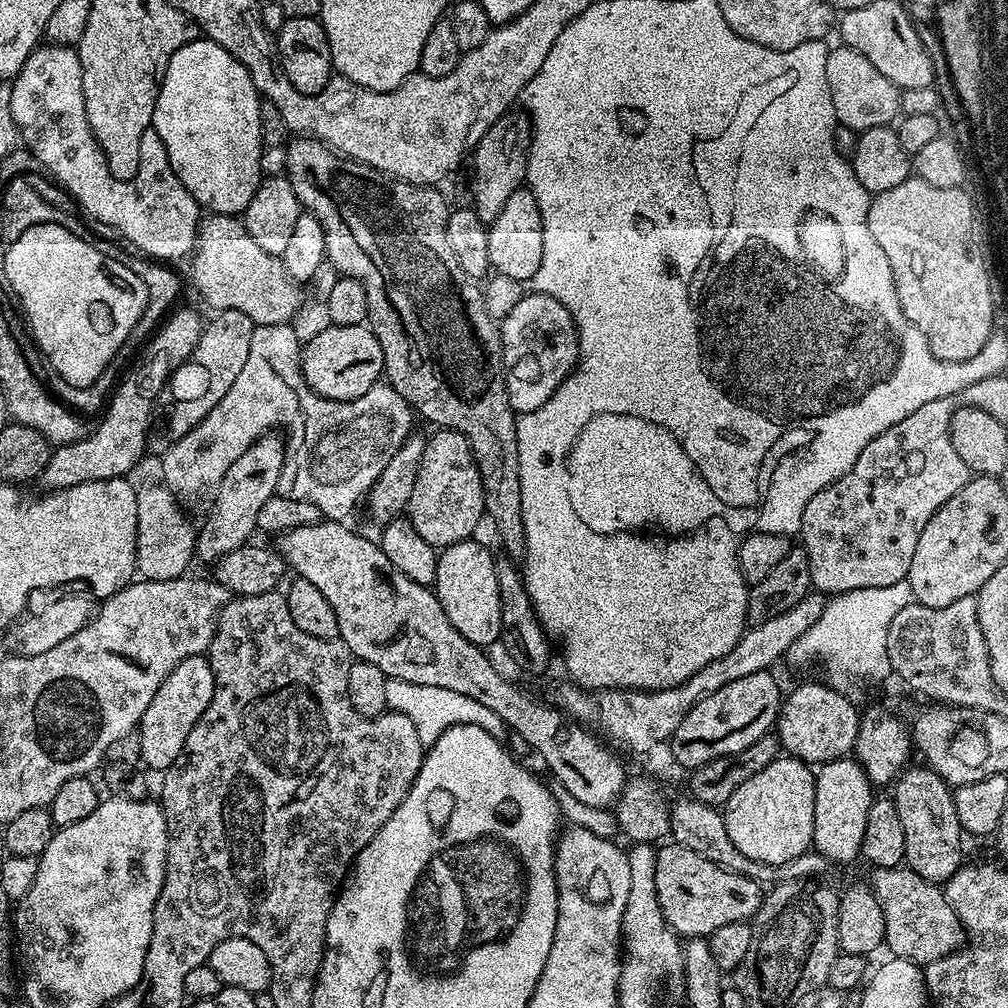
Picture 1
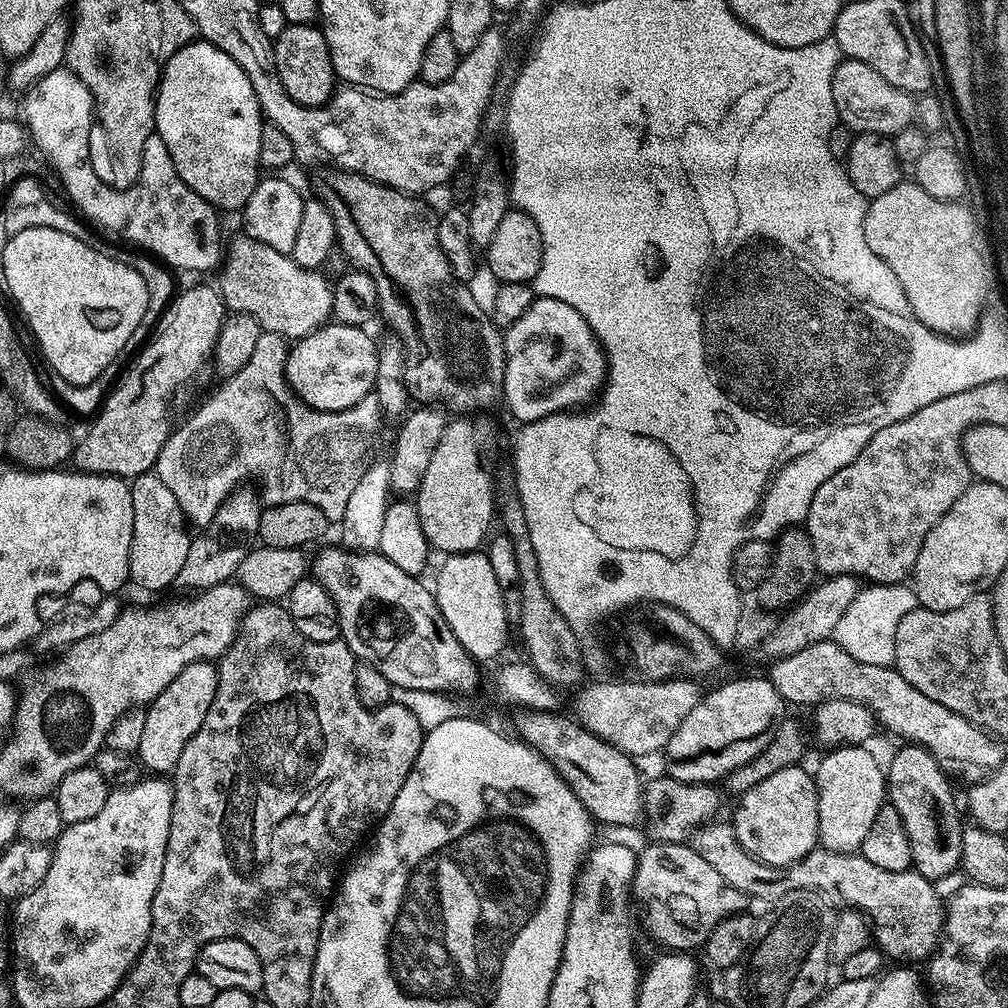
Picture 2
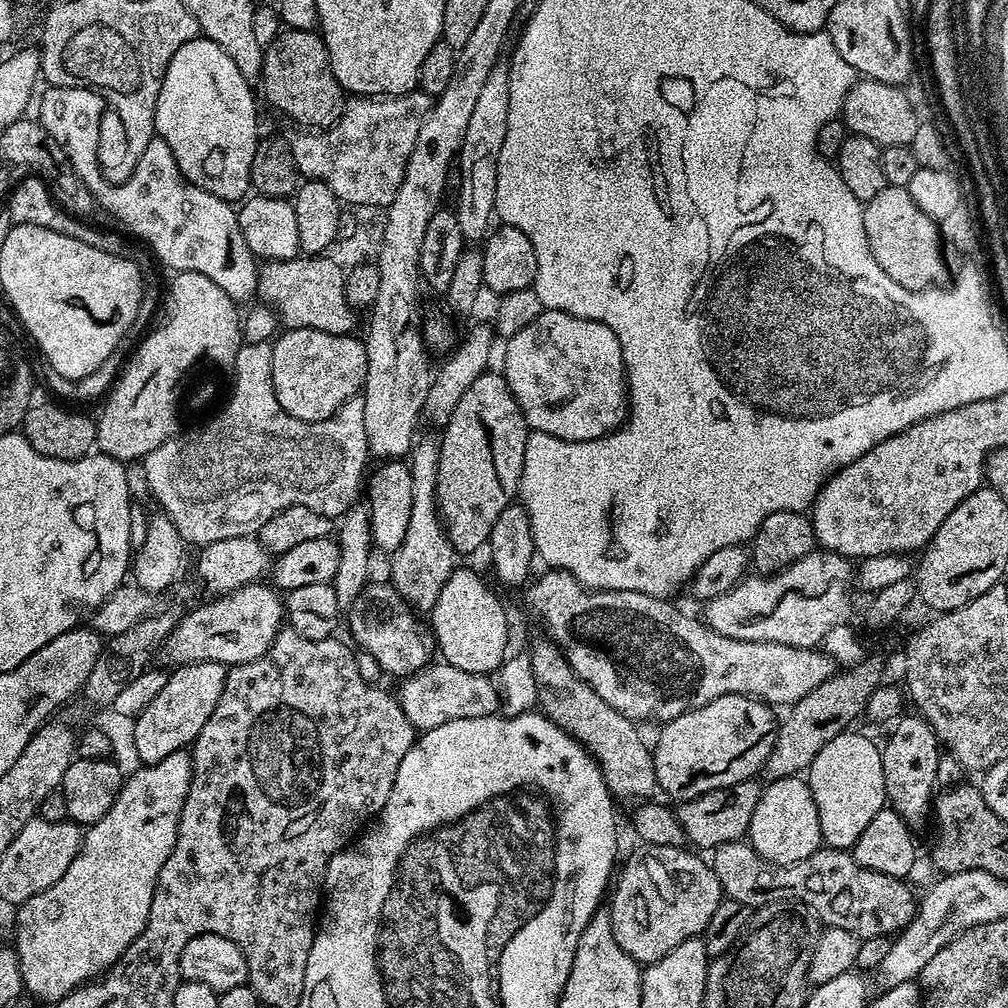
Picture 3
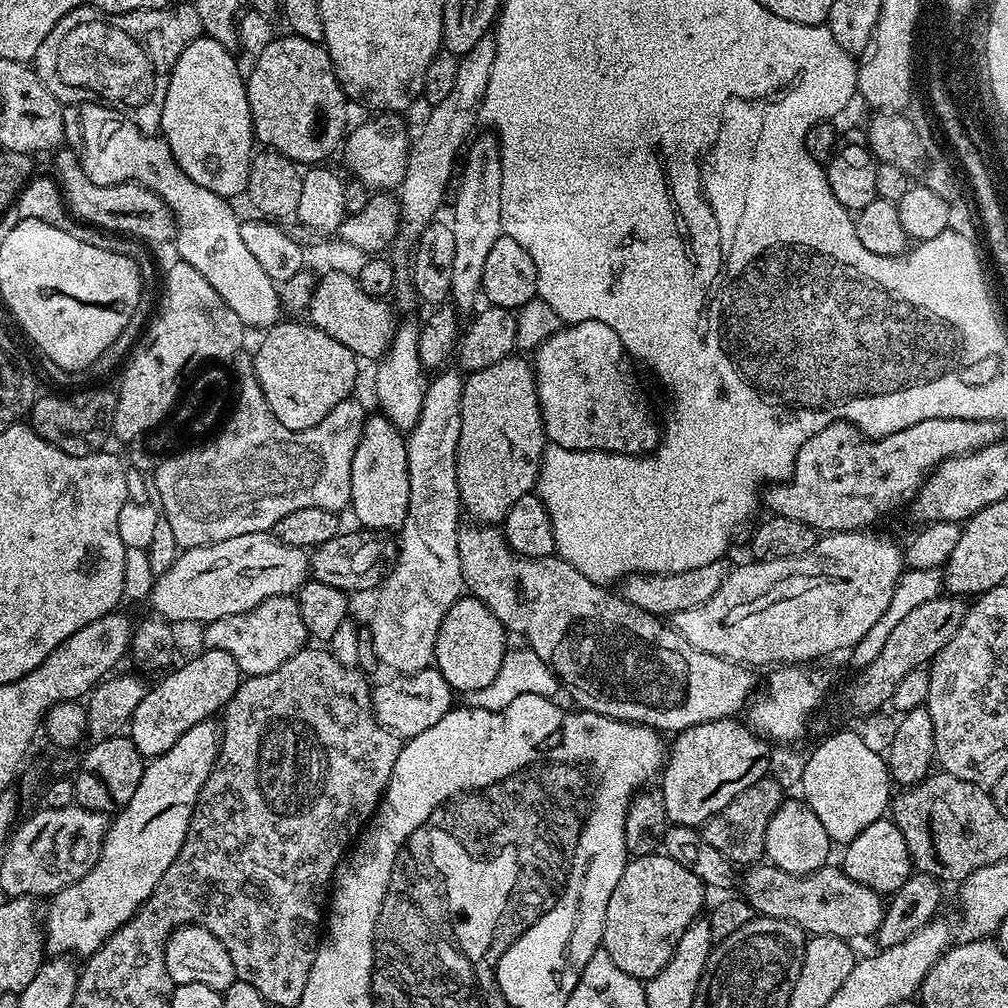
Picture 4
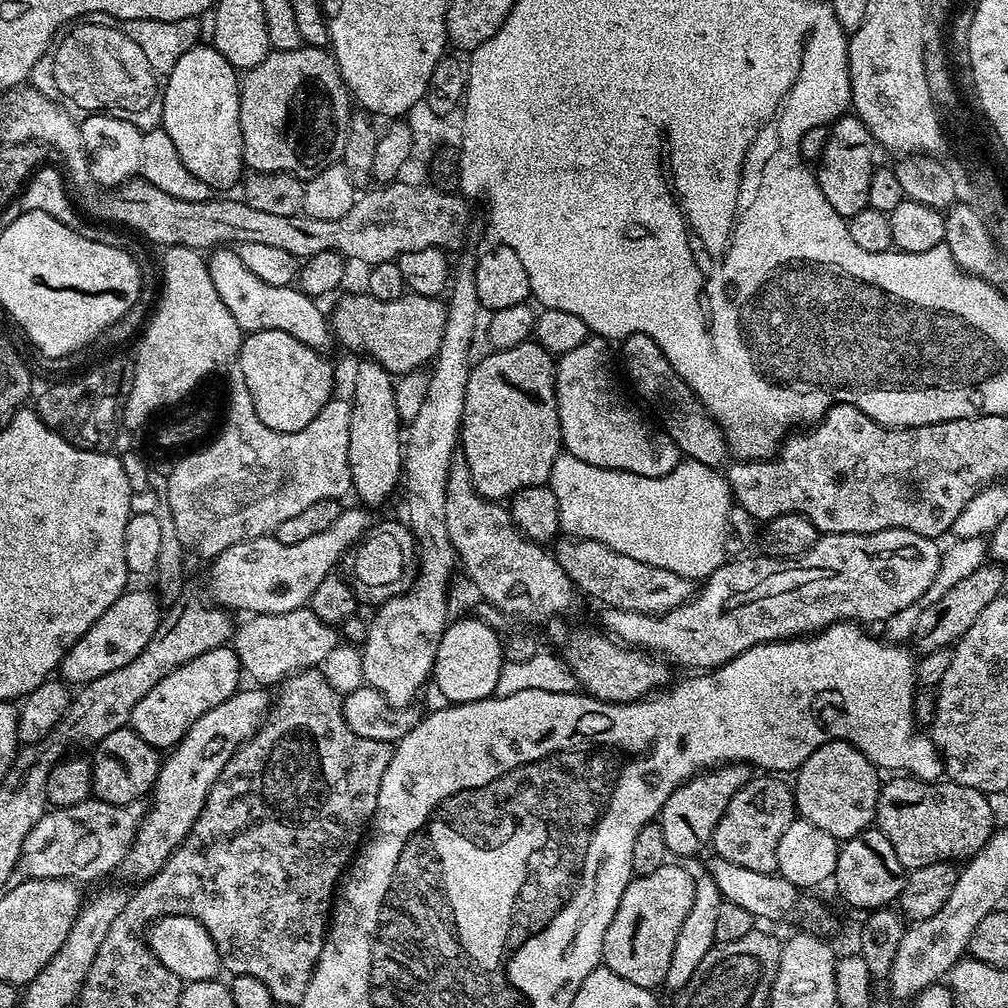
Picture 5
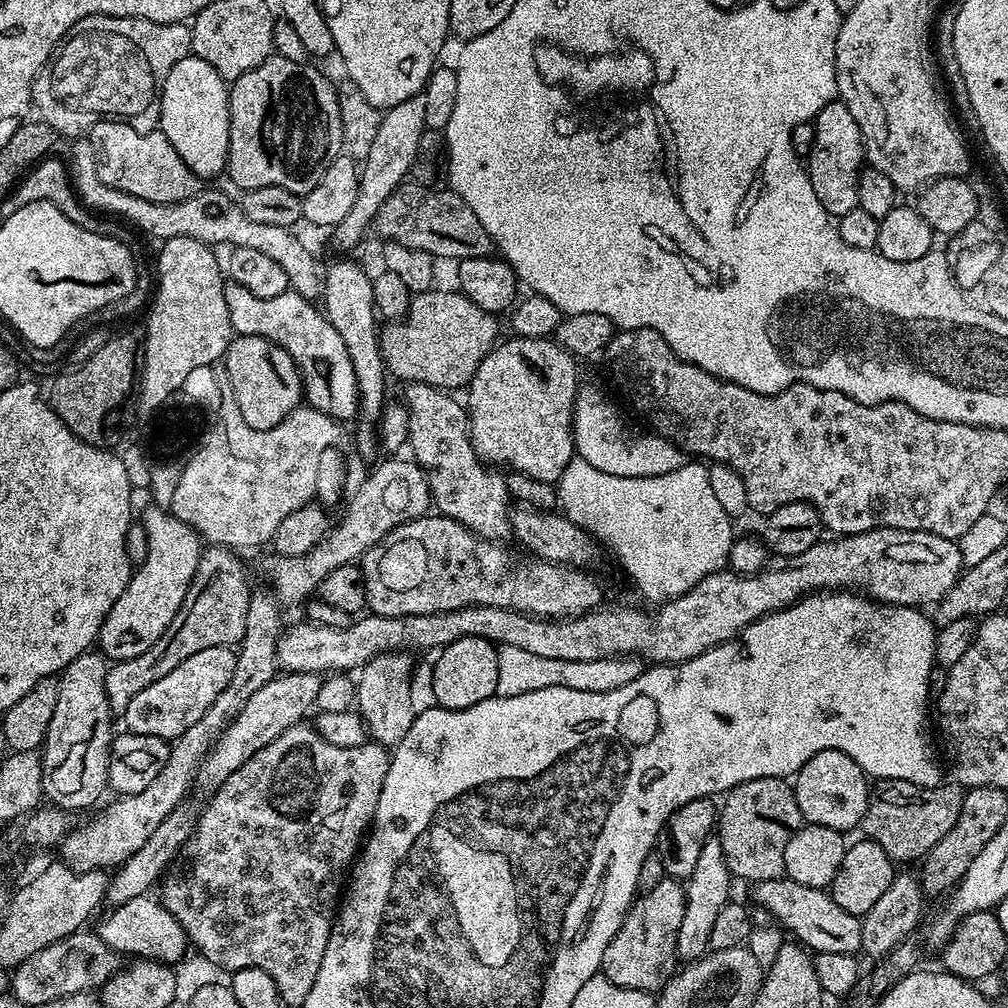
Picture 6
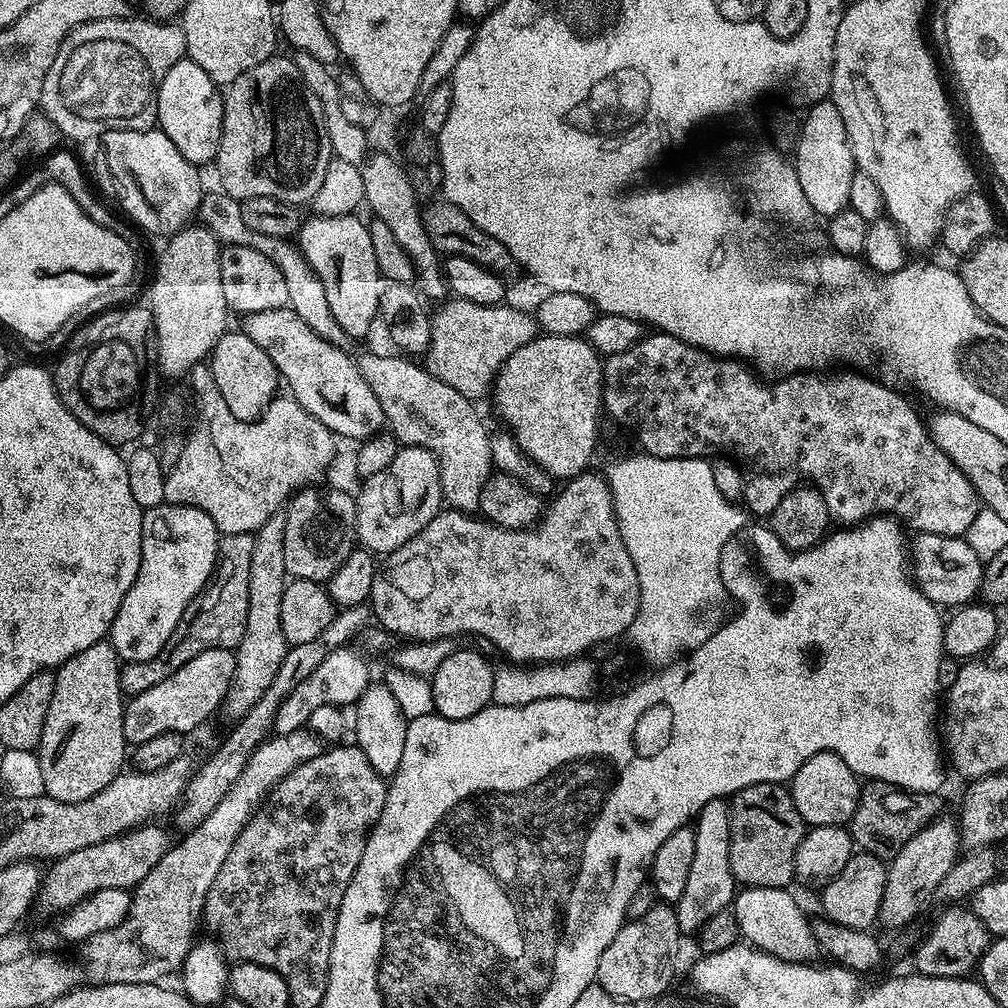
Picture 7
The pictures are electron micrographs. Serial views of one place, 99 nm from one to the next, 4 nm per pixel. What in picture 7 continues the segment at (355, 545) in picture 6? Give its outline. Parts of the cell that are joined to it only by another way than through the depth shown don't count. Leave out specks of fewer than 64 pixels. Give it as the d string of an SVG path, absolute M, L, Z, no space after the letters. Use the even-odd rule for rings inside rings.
M401 447L394 462L390 462L384 472L367 477L360 485L359 495L356 496L356 538L359 547L373 554L387 554L398 550L398 546L410 542L410 538L417 536L441 510L440 467L436 456L425 448Z

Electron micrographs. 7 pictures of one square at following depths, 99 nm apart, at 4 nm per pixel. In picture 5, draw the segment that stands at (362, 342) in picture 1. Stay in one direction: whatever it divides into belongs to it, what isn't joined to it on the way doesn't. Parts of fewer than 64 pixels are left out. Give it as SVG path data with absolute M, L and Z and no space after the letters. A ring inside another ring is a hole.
M262 330L249 332L241 339L238 362L242 366L242 378L246 378L246 390L254 398L254 410L258 418L275 432L297 432L327 406L333 399L332 364L323 351L298 342L289 332Z

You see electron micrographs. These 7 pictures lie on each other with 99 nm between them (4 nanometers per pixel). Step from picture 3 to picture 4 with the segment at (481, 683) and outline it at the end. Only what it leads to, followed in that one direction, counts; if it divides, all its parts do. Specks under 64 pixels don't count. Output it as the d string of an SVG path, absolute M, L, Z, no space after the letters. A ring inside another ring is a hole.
M434 666L422 671L395 675L372 691L372 711L377 723L397 736L409 740L440 722L454 706L456 694Z

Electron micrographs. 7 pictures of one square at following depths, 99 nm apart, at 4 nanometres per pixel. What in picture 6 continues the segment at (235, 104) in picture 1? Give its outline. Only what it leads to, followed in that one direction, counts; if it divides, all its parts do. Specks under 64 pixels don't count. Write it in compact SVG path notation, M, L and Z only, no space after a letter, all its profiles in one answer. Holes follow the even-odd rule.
M188 55L170 70L160 95L160 122L158 130L178 150L178 158L190 166L196 176L216 176L228 167L230 146L229 85L202 58Z

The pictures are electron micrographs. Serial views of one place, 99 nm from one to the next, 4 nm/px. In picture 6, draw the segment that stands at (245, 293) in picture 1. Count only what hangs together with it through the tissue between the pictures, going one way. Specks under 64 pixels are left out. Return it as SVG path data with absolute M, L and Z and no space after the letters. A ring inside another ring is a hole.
M459 290L417 292L413 295L408 313L404 317L383 325L380 332L380 353L384 366L400 382L429 384L445 390L463 389L474 378L474 370L478 370L482 358L486 358L486 354L498 343L496 335L500 328L496 325L496 320L493 313L482 310L482 306L474 306L474 302L470 302L470 298L466 298Z

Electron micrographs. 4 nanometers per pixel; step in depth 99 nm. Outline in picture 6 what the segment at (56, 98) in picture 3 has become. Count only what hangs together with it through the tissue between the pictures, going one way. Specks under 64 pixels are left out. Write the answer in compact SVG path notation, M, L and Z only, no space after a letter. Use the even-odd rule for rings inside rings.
M100 118L93 123L90 136L94 141L97 176L108 187L116 187L152 203L164 203L164 196L184 197L184 192L195 195L202 188L201 177L193 174L190 166L178 158L178 150L170 146L159 130L139 132L128 124L119 124L115 118ZM160 192L164 192L164 196L160 196ZM233 287L230 299L226 302L226 310L230 310L230 322L232 330L238 336L261 336L278 346L282 346L294 358L302 377L302 396L311 407L317 408L322 414L330 418L347 422L360 411L358 402L358 382L354 382L354 366L350 366L350 354L342 343L338 330L329 322L319 307L316 308L311 299L299 296L293 290L278 294L278 298L258 298L250 294L250 290Z

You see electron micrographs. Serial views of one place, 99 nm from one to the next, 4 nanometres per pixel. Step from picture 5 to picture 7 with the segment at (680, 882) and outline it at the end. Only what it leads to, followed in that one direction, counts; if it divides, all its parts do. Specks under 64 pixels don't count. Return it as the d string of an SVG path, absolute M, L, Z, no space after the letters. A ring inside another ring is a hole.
M658 902L650 910L646 910L642 918L628 920L620 927L618 934L614 934L614 942L610 942L606 950L602 950L602 958L598 961L596 983L602 990L606 990L606 994L619 1000L635 1002L635 1000L652 1000L660 995L663 997L665 995L663 992L671 986L672 979L676 976L676 951L680 948L680 939L682 933L678 926L675 907Z

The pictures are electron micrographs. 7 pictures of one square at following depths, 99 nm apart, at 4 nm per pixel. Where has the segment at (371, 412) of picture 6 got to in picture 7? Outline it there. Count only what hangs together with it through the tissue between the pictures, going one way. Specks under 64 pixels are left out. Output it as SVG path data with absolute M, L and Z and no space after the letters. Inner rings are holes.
M353 214L351 216L317 216L313 215L312 220L305 219L301 223L300 231L298 233L298 245L303 252L309 265L316 272L318 278L321 279L323 289L326 290L327 301L330 302L331 313L334 318L338 320L338 325L342 326L342 330L346 332L348 337L356 338L356 336L364 336L372 328L372 323L377 323L378 313L380 310L380 295L384 289L385 281L382 279L380 271L378 270L378 258L374 258L374 245L370 242L370 234L368 233L368 224L365 221L359 220L359 215Z

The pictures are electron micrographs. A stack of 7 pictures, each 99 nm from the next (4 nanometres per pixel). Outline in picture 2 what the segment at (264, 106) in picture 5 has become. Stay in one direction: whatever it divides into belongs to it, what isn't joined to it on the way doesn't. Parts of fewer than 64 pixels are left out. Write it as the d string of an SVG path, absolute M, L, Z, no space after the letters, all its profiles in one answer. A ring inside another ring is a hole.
M289 24L273 43L272 62L278 70L278 78L286 94L290 94L294 102L307 108L318 108L321 104L327 104L337 87L338 77L332 69L328 43L319 27L311 24Z

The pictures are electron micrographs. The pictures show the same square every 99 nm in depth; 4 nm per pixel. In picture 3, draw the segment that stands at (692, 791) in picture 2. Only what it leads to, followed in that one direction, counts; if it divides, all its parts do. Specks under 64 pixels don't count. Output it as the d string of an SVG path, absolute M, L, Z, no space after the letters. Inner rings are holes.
M753 778L744 780L741 784L719 788L716 792L708 792L697 800L683 801L675 809L675 813L684 831L685 841L696 850L701 850L700 848L714 850L726 842L744 840L748 834L750 818L754 818L754 806L758 806L761 791L761 781Z

